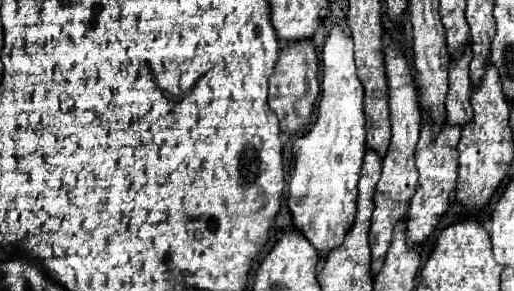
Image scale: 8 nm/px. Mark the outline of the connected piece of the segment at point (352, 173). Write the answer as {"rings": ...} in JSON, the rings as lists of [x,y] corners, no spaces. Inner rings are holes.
{"rings":[[[333,25],[331,35],[323,47],[323,81],[317,119],[305,135],[295,139],[293,145],[287,201],[295,229],[301,231],[309,243],[313,243],[321,257],[343,243],[345,233],[355,221],[357,183],[365,149],[363,85],[355,73],[353,41],[347,29]]]}

